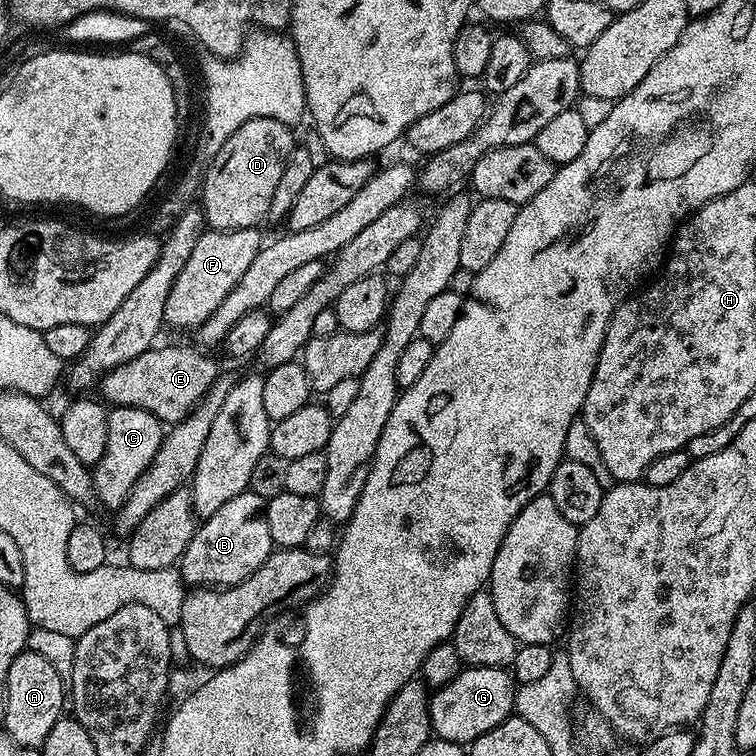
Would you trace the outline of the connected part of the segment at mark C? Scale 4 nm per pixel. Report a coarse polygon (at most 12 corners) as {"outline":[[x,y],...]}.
{"outline":[[113,407],[91,469],[96,500],[121,508],[154,462],[165,425]]}

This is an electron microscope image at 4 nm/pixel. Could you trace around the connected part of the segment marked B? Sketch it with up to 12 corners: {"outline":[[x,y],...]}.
{"outline":[[230,498],[190,538],[178,571],[229,588],[274,551],[265,500]]}

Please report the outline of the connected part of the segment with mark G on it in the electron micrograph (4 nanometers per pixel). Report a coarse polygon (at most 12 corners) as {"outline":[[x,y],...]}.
{"outline":[[465,667],[431,693],[433,733],[472,745],[513,715],[511,671]]}

